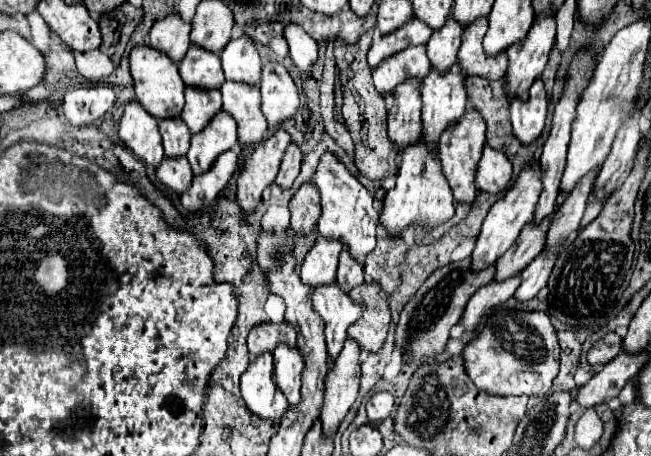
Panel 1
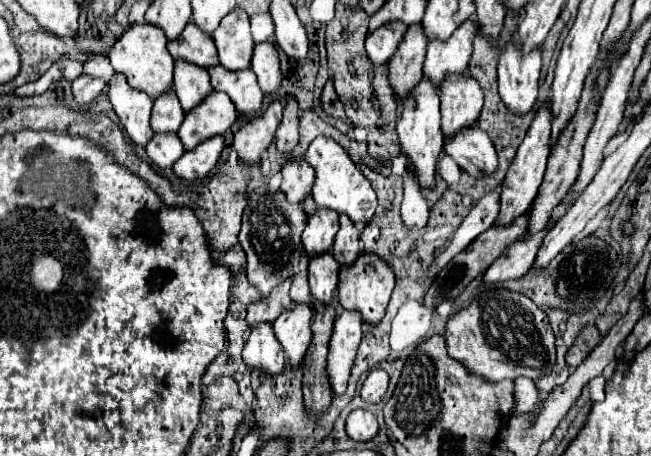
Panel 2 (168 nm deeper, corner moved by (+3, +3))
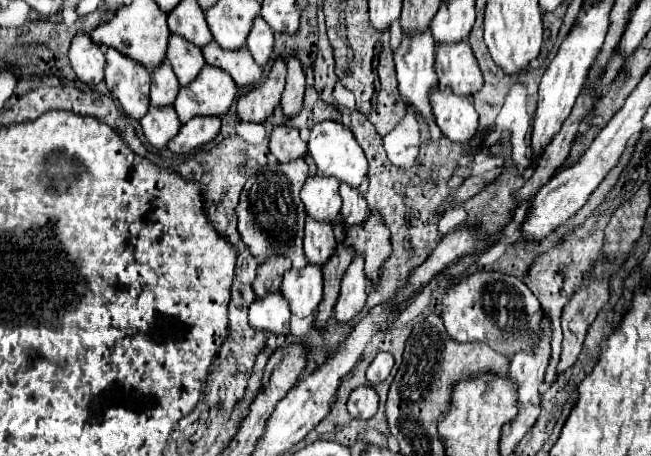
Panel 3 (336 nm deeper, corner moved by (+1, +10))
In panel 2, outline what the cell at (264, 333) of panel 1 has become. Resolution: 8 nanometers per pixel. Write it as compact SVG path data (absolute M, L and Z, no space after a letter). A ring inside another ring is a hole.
M285 281L283 285L279 285L279 289L275 289L275 293L271 293L271 297L265 297L255 305L249 305L245 321L249 327L273 323L287 309L291 309L291 299L289 299L289 285Z

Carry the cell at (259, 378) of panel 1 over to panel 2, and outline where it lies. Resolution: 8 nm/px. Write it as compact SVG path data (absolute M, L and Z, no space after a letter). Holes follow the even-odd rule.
M257 325L251 329L249 341L243 349L243 361L251 371L261 371L269 377L283 373L285 357L283 349L279 349L279 341L275 341L271 325Z

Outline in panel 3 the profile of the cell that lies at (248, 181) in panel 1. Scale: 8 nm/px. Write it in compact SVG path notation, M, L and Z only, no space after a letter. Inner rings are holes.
M277 56L267 78L263 78L249 92L241 94L237 100L237 116L245 122L263 122L279 106L279 98L285 86L285 60Z

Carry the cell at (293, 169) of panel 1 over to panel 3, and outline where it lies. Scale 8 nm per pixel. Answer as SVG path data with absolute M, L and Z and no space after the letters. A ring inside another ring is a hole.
M297 54L287 58L287 84L281 96L281 110L285 116L299 114L305 94L305 72Z

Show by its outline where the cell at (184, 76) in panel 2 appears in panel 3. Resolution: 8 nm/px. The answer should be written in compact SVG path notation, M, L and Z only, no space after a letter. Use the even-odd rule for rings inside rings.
M177 34L169 36L167 60L173 66L179 84L189 84L201 72L201 66L205 66L205 60L201 58L201 48L193 46L193 42Z

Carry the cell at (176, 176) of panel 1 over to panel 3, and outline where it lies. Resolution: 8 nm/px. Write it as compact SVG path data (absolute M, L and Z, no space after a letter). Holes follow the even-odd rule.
M149 106L145 118L141 118L141 128L153 148L163 148L167 146L169 138L177 134L177 130L181 128L181 122L173 106L163 106L163 108Z

